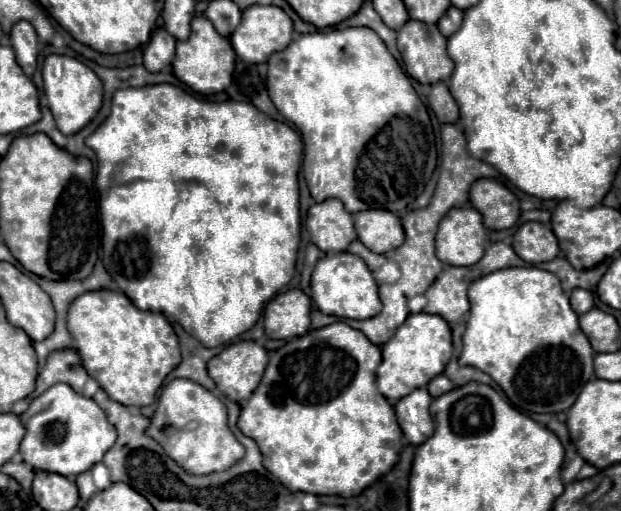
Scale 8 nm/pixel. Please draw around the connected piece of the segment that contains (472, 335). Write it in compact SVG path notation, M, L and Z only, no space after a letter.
M503 268L495 270L469 286L469 322L463 334L459 364L475 366L489 374L521 412L563 412L577 400L583 384L593 378L593 348L579 328L579 316L569 304L559 278L541 268Z

